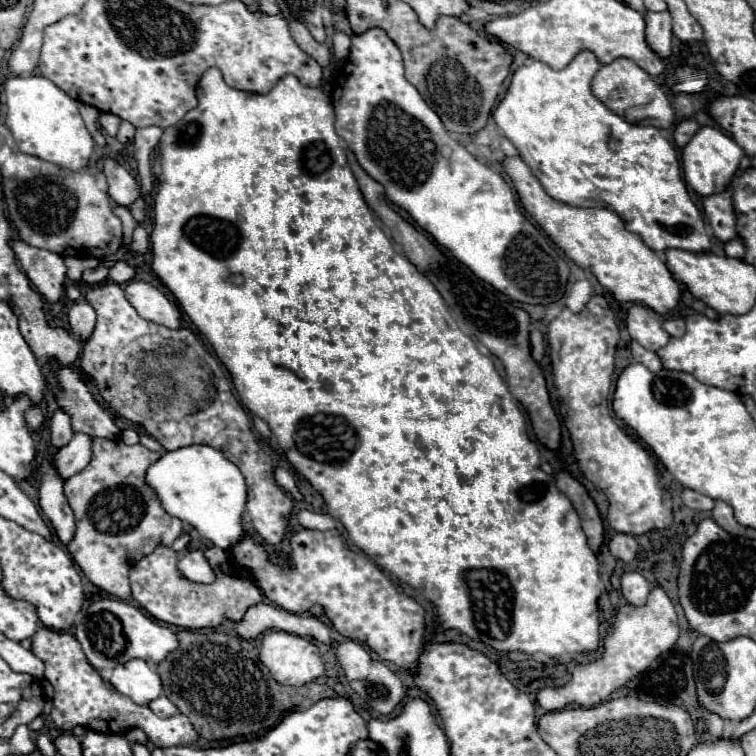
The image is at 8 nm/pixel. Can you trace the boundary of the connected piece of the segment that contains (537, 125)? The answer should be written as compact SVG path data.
M581 51L565 69L561 71L555 71L551 69L549 65L541 63L541 61L531 61L531 63L525 63L523 67L519 67L515 73L513 73L513 79L511 79L511 85L507 89L507 95L503 97L503 101L499 103L499 107L493 111L493 119L495 123L503 129L503 133L511 139L511 143L517 147L521 159L531 167L531 171L537 175L537 179L541 181L543 189L557 201L563 201L567 205L575 205L575 207L607 207L607 209L613 209L615 213L619 213L619 217L625 221L625 227L637 235L641 235L641 239L649 245L649 249L653 249L655 253L663 253L667 249L683 249L683 251L691 251L691 253L701 253L701 251L709 251L711 249L711 239L705 231L705 221L703 221L703 215L701 211L697 209L695 201L691 199L689 195L689 189L687 185L683 183L681 177L681 166L677 156L676 149L673 144L667 140L661 131L657 127L649 127L649 125L631 125L627 123L623 117L615 115L611 109L607 109L593 93L591 93L591 79L593 75L599 71L599 61L593 53L589 51Z

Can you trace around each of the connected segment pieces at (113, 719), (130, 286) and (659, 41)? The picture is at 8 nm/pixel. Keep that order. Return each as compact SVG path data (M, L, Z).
M41 627L33 635L31 651L45 663L45 679L53 685L55 695L51 717L59 729L71 731L75 725L83 725L101 733L125 733L127 729L141 727L155 747L195 745L197 733L185 715L179 713L173 717L157 717L149 707L135 705L129 697L105 685L101 675L89 665L87 657L81 651L79 641L71 633L57 633L53 629Z
M131 281L125 285L125 297L135 307L135 311L157 325L177 329L181 321L179 307L171 303L159 289L143 281Z
M659 11L659 13L647 13L645 17L647 21L647 41L651 45L651 49L661 55L661 57L669 57L673 55L673 33L671 33L671 15L667 11Z

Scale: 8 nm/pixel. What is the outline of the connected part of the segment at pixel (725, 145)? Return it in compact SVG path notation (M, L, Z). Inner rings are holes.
M701 127L693 139L683 147L683 175L685 183L701 197L721 193L733 181L733 173L743 157L743 149L717 127Z

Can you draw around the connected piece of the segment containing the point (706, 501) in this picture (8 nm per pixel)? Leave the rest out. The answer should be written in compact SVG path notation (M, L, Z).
M683 489L681 499L683 499L683 503L685 503L687 507L691 507L691 509L695 509L695 511L711 511L711 509L713 509L713 503L715 503L711 497L701 495L701 493L693 491L693 489Z

